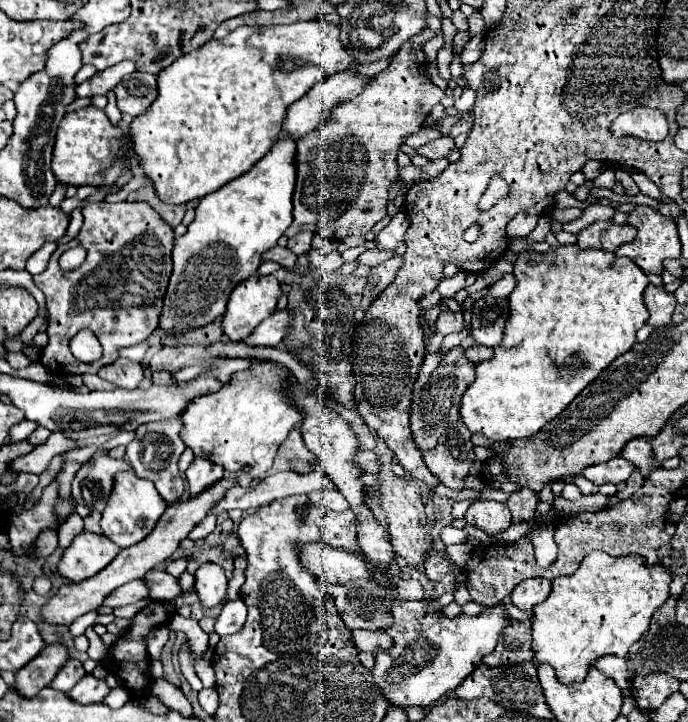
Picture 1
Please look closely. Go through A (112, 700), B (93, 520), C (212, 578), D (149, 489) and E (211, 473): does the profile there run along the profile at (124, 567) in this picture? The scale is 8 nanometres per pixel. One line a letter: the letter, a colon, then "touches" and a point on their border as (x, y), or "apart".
A: apart
B: apart
C: apart
D: touches (149, 532)
E: touches (208, 487)

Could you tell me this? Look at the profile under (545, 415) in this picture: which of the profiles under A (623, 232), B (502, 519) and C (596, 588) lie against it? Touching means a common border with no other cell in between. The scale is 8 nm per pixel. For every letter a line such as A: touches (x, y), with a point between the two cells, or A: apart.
A: touches (593, 248)
B: apart
C: apart

